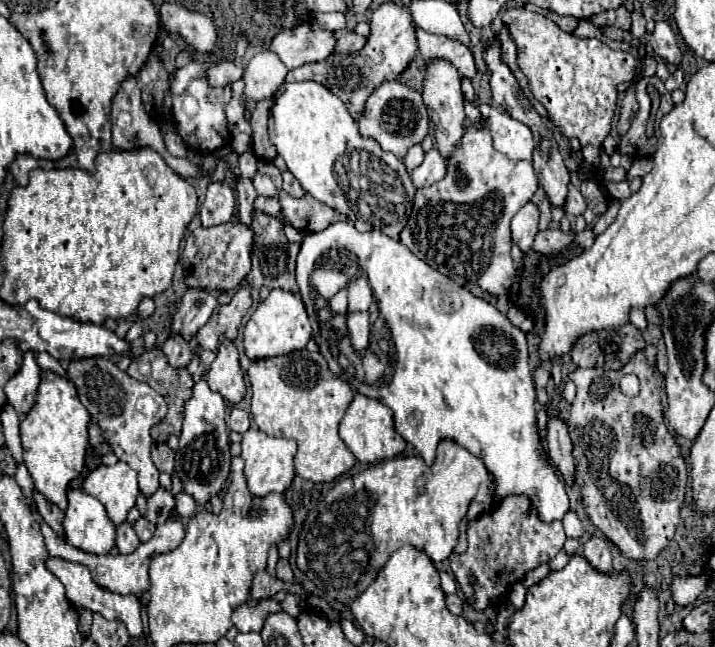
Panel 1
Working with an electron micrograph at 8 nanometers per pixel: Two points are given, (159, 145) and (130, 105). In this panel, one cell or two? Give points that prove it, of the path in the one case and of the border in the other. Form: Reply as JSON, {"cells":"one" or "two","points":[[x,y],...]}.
{"cells":"one","points":[[143,125]]}

